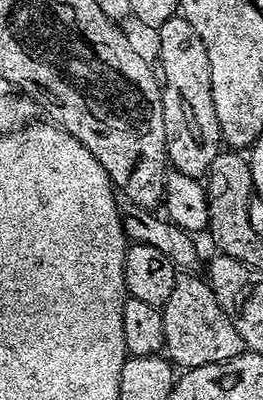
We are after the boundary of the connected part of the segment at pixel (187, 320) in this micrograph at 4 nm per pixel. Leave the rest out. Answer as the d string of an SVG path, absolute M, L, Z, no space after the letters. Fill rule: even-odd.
M194 272L179 273L172 296L160 307L164 320L164 354L175 367L193 368L227 362L243 353L240 332L232 328L232 320L224 316L224 308L216 300L209 282Z

